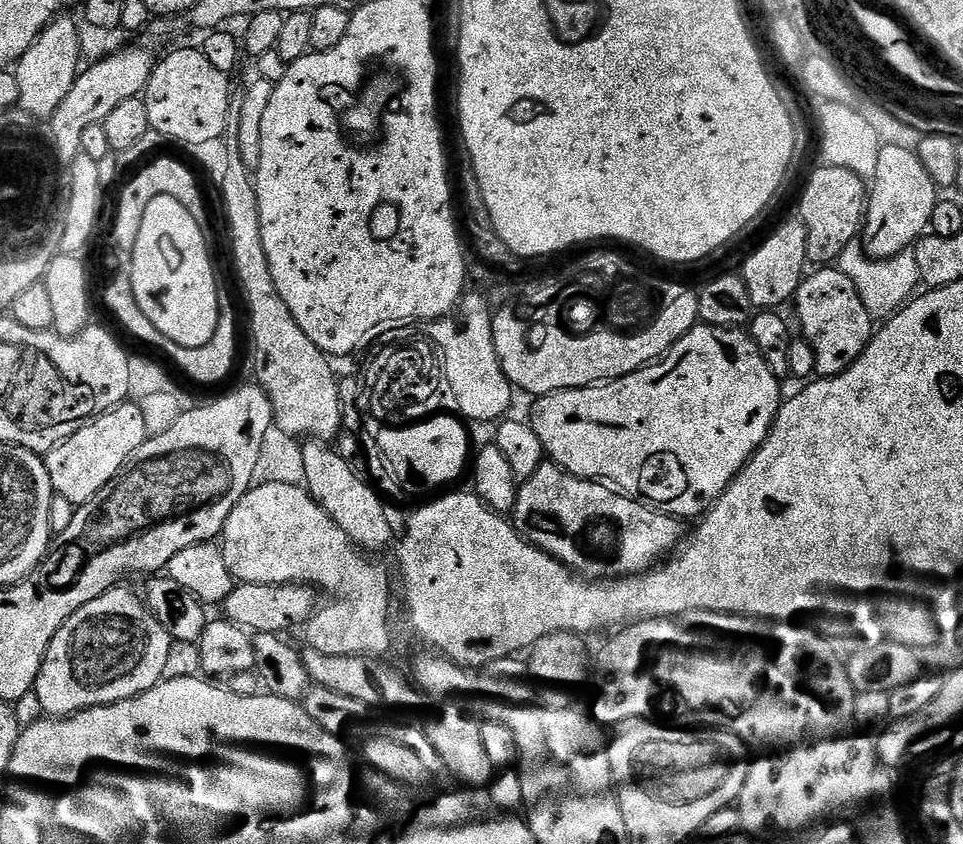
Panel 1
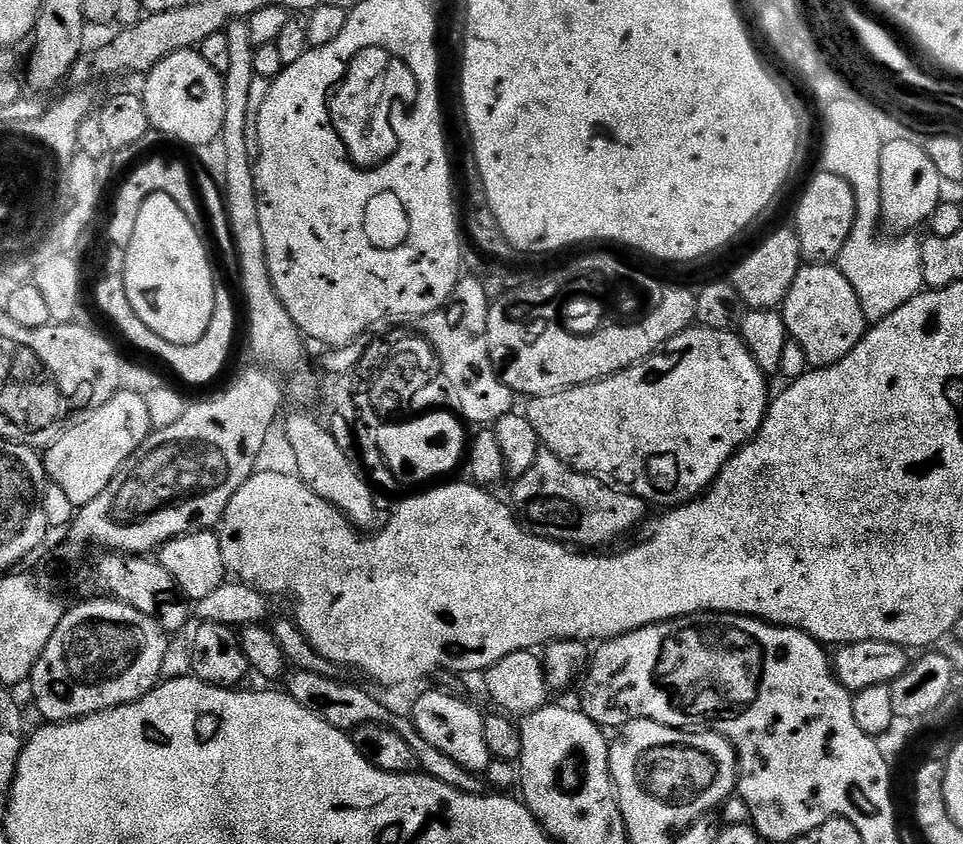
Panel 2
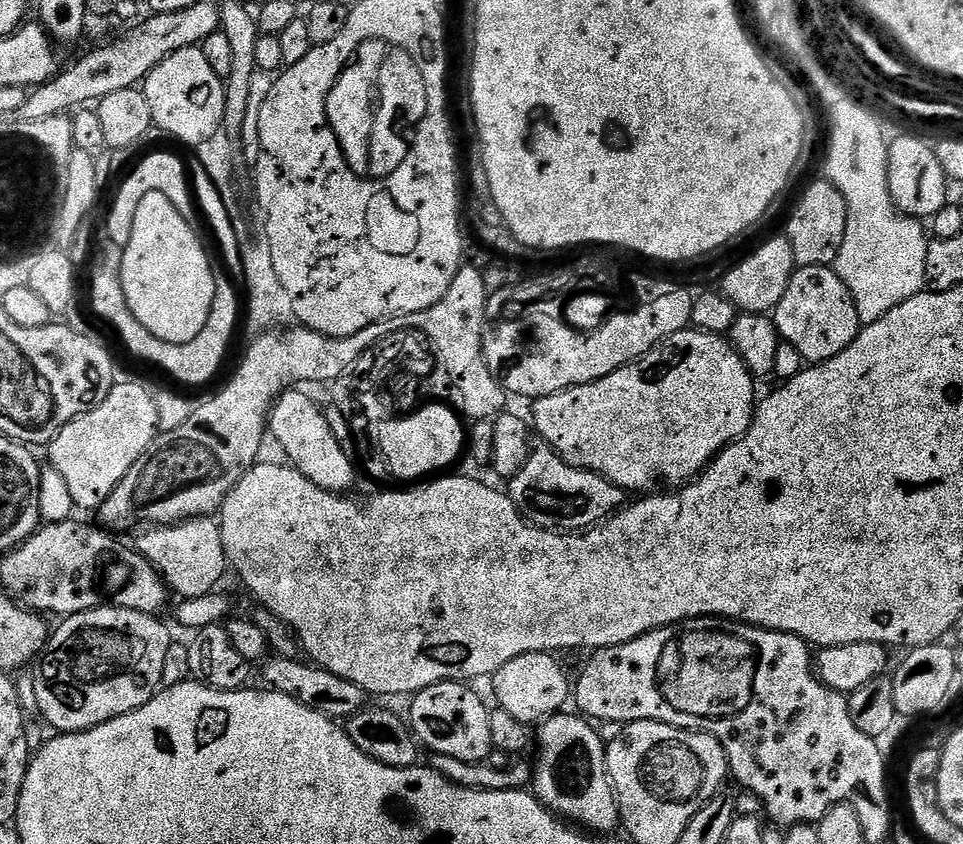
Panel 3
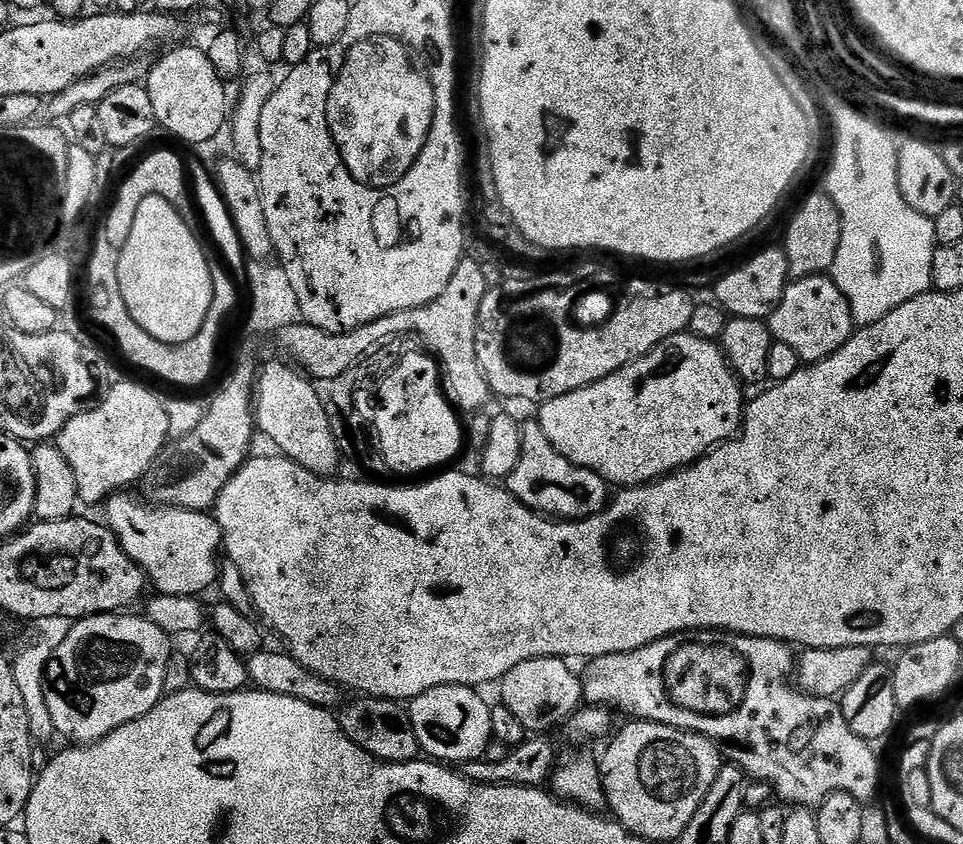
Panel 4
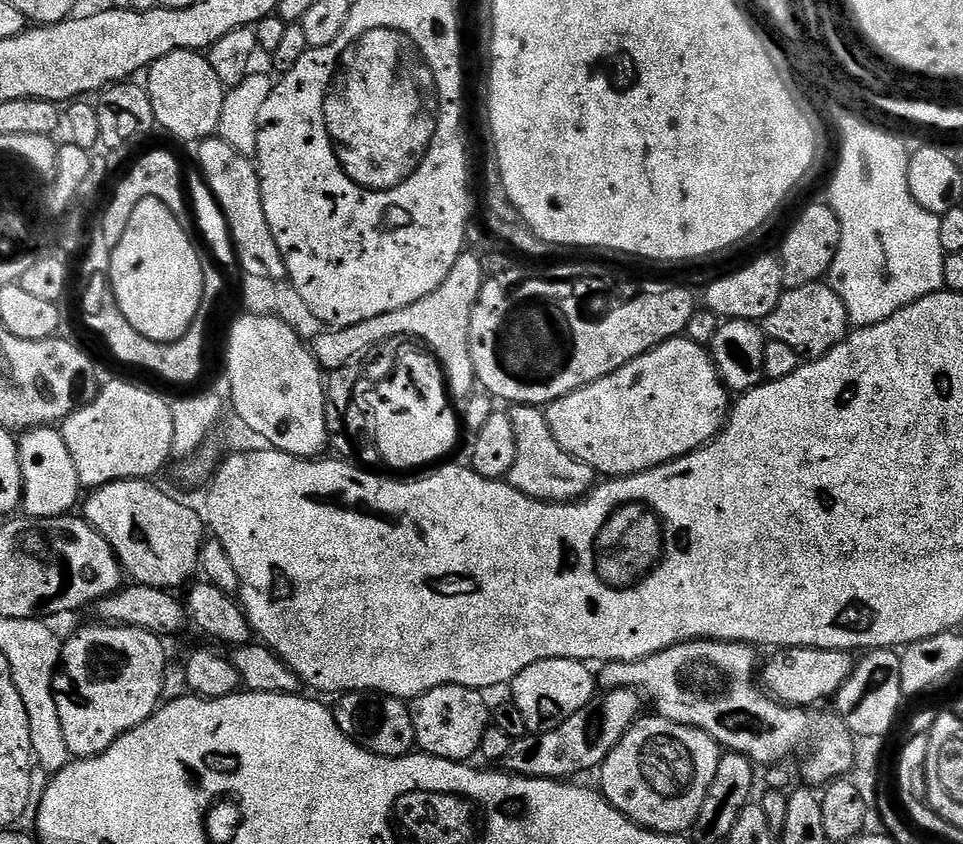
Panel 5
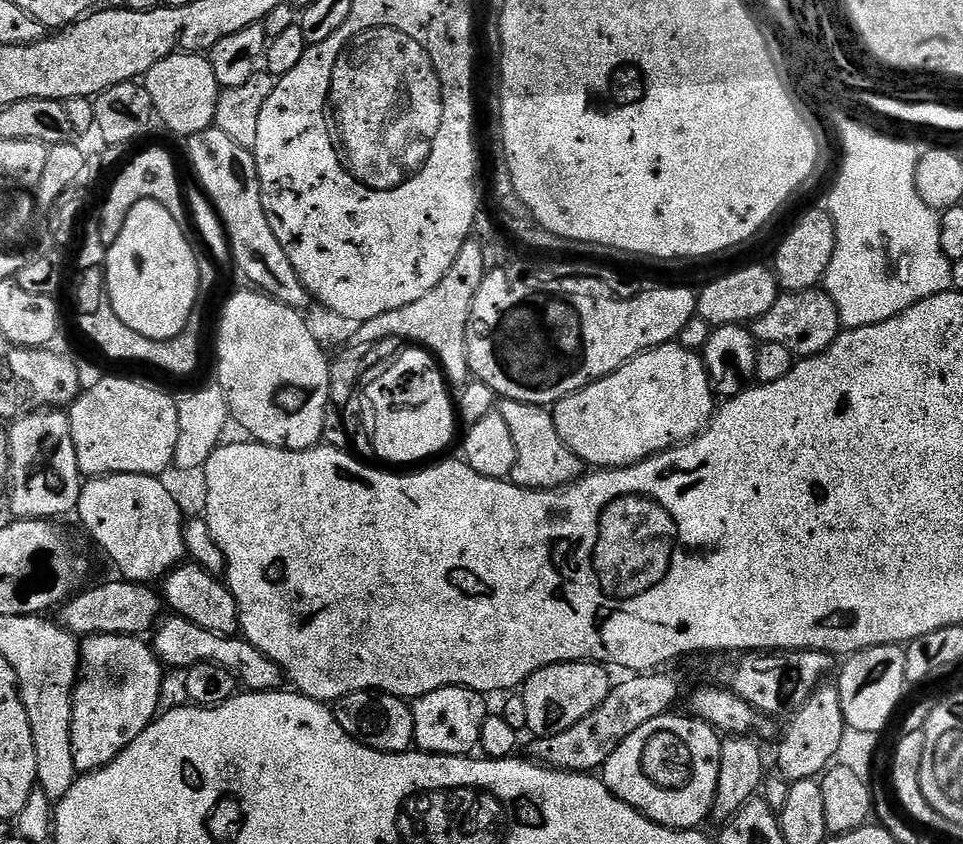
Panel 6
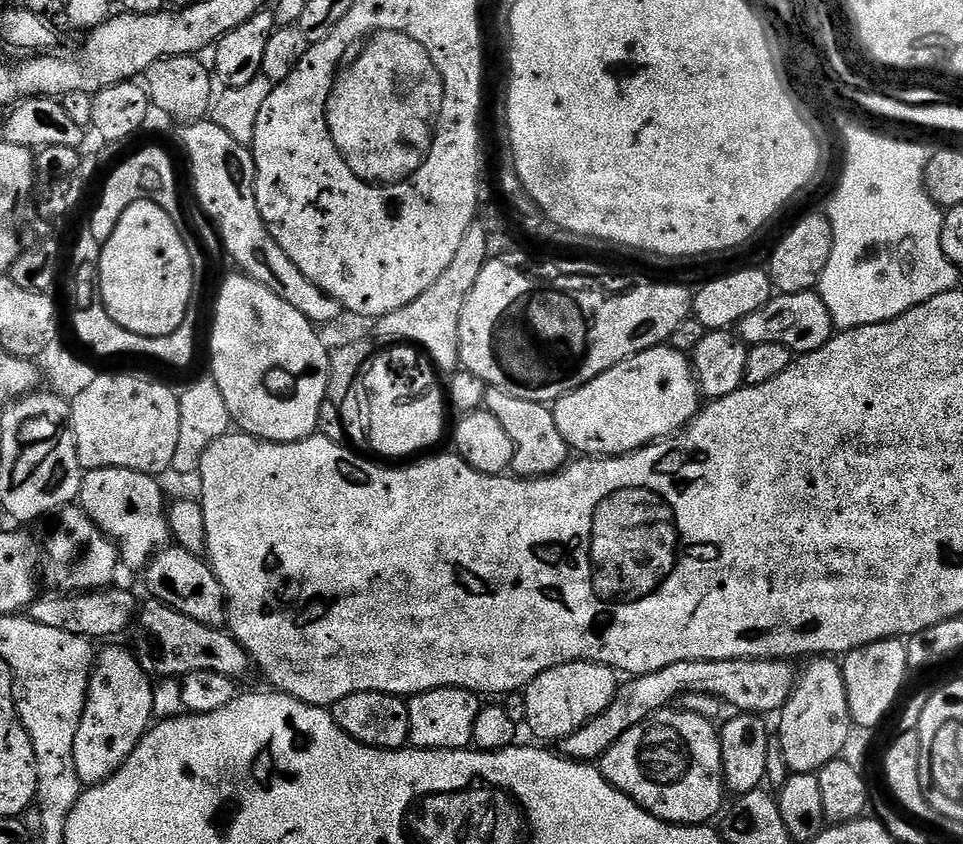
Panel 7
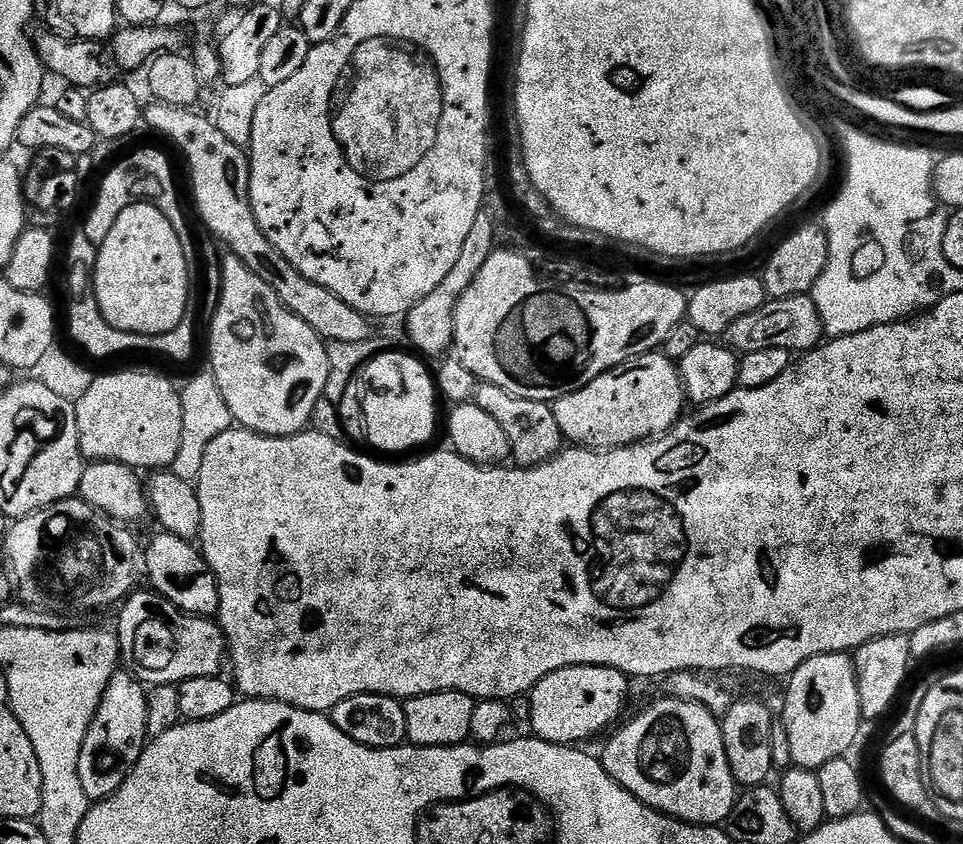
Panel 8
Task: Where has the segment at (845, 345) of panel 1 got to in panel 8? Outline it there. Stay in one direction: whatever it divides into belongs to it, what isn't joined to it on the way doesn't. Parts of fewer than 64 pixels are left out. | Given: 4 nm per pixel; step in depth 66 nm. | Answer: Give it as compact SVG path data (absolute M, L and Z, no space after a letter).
M811 295L791 296L774 300L765 299L764 305L750 314L742 314L738 322L730 322L724 331L722 340L733 352L743 354L754 350L786 350L793 354L803 354L820 347L826 333L822 326L822 318L818 314L818 306Z

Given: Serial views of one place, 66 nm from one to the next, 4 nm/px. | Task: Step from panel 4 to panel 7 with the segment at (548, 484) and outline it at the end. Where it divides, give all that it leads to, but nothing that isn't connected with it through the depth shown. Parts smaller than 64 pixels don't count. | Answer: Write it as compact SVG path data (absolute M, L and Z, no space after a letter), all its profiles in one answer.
M489 388L484 399L484 408L498 418L498 422L510 433L514 441L514 462L511 475L526 480L535 480L538 476L553 476L569 463L570 449L566 438L562 438L554 414L547 404L530 402L526 398L514 398L497 388Z

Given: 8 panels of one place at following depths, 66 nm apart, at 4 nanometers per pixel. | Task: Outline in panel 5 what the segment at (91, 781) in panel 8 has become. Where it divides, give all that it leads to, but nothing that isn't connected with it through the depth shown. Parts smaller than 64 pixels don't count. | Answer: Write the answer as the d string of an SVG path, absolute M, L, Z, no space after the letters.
M96 622L93 628L84 628L62 644L62 671L52 682L54 702L58 706L58 722L62 722L62 734L73 757L102 754L122 734L134 730L146 718L156 713L162 703L162 678L164 677L165 641L159 635L145 629L113 626Z

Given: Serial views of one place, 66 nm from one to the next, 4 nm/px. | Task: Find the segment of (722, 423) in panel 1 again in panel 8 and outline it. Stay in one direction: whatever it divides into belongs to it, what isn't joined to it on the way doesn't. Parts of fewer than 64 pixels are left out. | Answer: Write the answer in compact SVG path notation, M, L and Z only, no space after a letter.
M657 350L655 352L647 352L644 356L633 356L632 359L622 362L616 368L604 372L598 378L594 378L594 382L590 382L584 388L579 388L562 398L558 398L552 404L552 409L554 410L554 418L558 418L558 430L563 434L565 441L569 445L591 448L593 450L607 450L610 448L625 448L627 444L638 444L645 440L663 436L664 433L670 431L680 421L681 416L685 415L686 407L684 408L684 404L686 405L686 397L684 394L684 383L680 377L680 369L670 358L664 356L663 351Z

